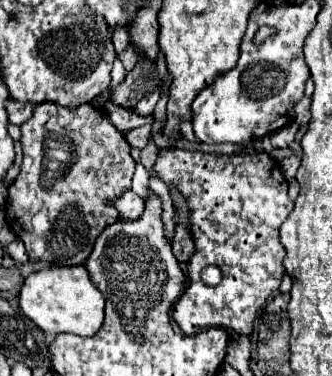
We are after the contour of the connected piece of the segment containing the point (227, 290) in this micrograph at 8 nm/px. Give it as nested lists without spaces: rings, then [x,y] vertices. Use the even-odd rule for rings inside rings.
[[[170,147],[170,149],[160,149],[158,151],[158,159],[154,163],[154,173],[170,187],[174,185],[186,199],[186,205],[188,205],[188,211],[190,211],[190,231],[192,231],[192,237],[194,237],[194,257],[190,257],[188,261],[188,271],[186,271],[186,277],[188,277],[188,285],[182,293],[182,297],[172,305],[170,309],[170,317],[174,323],[178,323],[178,327],[186,333],[186,335],[196,335],[200,333],[202,329],[208,329],[208,327],[224,327],[224,329],[230,329],[238,335],[248,335],[252,331],[252,325],[254,325],[254,317],[256,313],[266,305],[268,297],[280,287],[280,281],[284,277],[284,267],[282,267],[282,259],[284,259],[284,247],[280,245],[280,239],[278,239],[278,229],[280,225],[286,221],[286,217],[290,215],[292,211],[292,201],[288,197],[288,181],[286,177],[282,175],[280,171],[280,165],[272,161],[272,157],[268,157],[266,153],[258,153],[256,149],[252,151],[242,151],[242,153],[234,153],[234,155],[210,155],[210,153],[202,153],[202,151],[188,151],[188,149],[176,149],[176,147]],[[208,265],[216,265],[220,271],[222,271],[222,281],[214,287],[206,285],[200,277],[200,273],[208,267]]]

